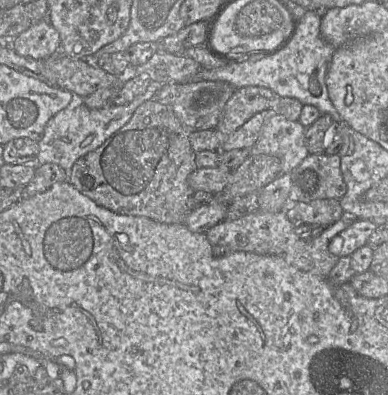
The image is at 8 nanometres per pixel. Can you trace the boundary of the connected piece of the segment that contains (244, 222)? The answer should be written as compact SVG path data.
M256 210L236 220L223 220L211 227L205 235L215 257L226 256L234 252L279 256L301 271L327 278L339 260L337 255L329 252L329 244L352 221L352 218L344 213L341 219L323 228L311 241L305 241L296 234L295 225L287 218L285 210L277 213Z

